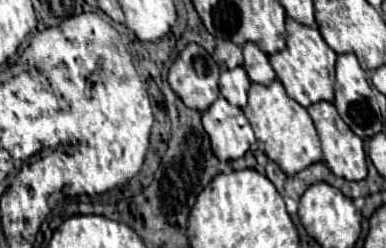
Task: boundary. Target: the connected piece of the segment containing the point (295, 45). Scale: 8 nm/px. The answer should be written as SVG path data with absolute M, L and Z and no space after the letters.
M287 19L287 47L269 57L271 67L277 73L277 79L283 83L287 95L299 105L309 107L319 101L333 101L333 81L335 81L335 59L337 53L325 45L321 33L315 27L301 25L293 19Z

